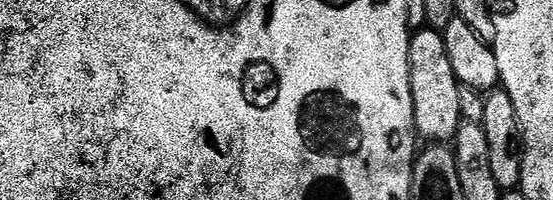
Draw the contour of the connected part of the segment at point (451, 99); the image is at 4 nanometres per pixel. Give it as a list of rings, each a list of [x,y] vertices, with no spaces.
[[[423,29],[411,36],[408,44],[408,64],[410,65],[410,89],[414,97],[414,121],[416,134],[421,140],[432,145],[448,145],[456,138],[456,130],[462,122],[458,93],[462,86],[456,79],[446,53],[446,45],[441,32]]]

